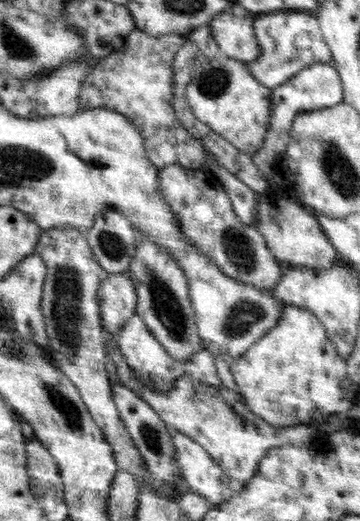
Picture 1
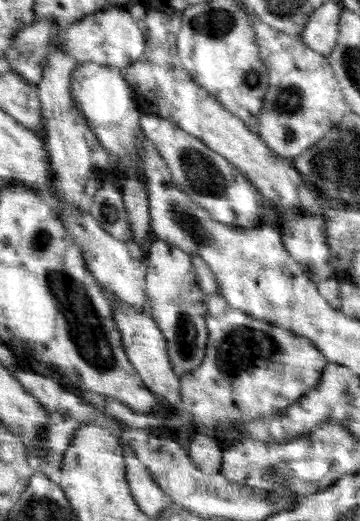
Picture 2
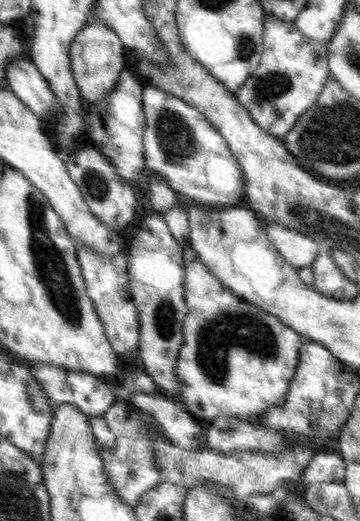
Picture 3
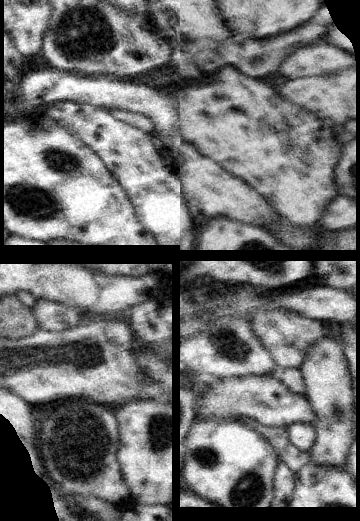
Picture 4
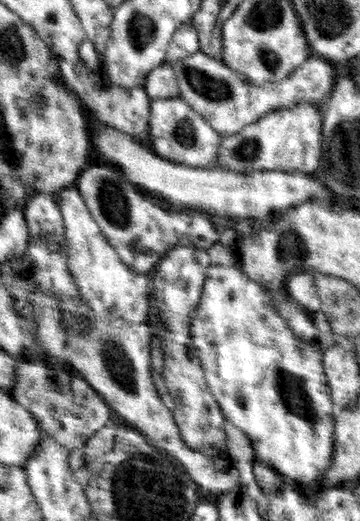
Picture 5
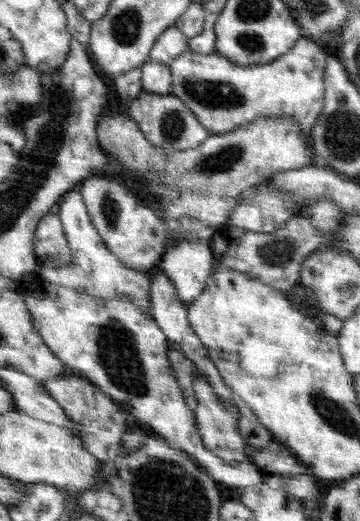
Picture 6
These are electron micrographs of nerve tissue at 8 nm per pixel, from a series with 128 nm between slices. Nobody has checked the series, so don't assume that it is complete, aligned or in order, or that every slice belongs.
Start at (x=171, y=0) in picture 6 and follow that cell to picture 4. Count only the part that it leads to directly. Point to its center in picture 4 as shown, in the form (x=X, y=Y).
(x=329, y=391)

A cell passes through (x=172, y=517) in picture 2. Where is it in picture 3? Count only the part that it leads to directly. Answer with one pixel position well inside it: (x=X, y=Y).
(x=160, y=511)

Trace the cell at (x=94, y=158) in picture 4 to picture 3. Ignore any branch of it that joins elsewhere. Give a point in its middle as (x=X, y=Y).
(x=236, y=360)

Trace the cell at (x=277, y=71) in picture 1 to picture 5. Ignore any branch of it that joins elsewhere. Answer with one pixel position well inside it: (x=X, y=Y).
(x=340, y=21)

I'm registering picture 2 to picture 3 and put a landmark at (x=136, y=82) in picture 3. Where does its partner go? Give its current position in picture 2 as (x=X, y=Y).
(x=147, y=109)

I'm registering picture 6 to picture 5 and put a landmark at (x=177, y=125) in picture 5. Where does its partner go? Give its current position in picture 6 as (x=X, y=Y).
(x=166, y=126)

